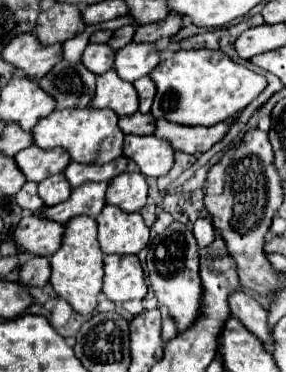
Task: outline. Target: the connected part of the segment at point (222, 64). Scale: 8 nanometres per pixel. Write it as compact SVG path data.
M191 49L191 51L175 51L169 59L161 61L159 67L155 67L149 75L153 79L153 83L157 85L157 95L151 107L153 117L161 117L179 125L215 125L221 121L227 121L229 117L233 117L235 113L243 111L265 87L267 81L263 75L233 63L225 53L221 51L211 51L211 49Z

